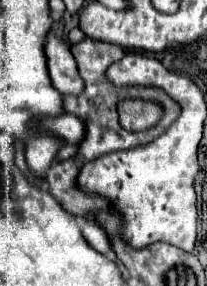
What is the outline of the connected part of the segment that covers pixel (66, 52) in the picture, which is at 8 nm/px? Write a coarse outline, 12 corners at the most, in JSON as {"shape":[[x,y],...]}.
{"shape":[[48,34],[44,50],[52,86],[60,94],[80,94],[70,48]]}

